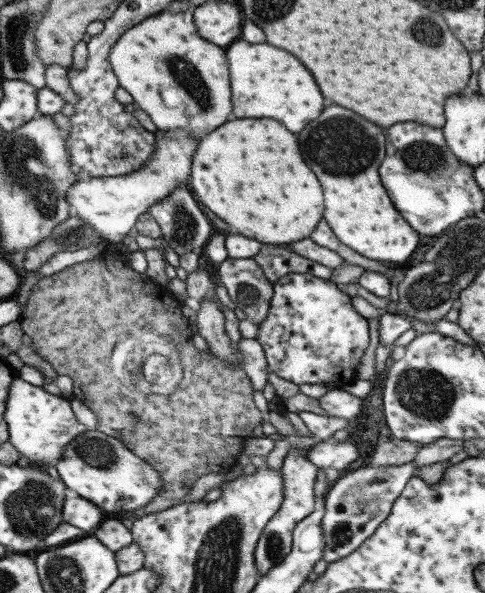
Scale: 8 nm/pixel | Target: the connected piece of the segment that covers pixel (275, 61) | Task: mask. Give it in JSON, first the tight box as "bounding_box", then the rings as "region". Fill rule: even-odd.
{"bounding_box":[225,39,323,133],"region":[[[236,39],[225,48],[231,85],[233,115],[245,117],[269,117],[279,121],[287,131],[299,133],[309,121],[313,121],[323,107],[323,97],[309,75],[309,71],[283,49],[275,49],[267,43],[251,45]]]}

